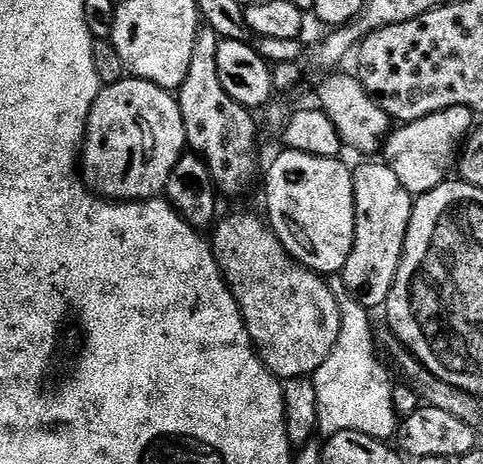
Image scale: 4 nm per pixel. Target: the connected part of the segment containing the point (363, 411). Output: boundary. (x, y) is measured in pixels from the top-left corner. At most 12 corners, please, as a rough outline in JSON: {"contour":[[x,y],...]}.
{"contour":[[350,296],[312,376],[317,429],[393,439],[394,386]]}

